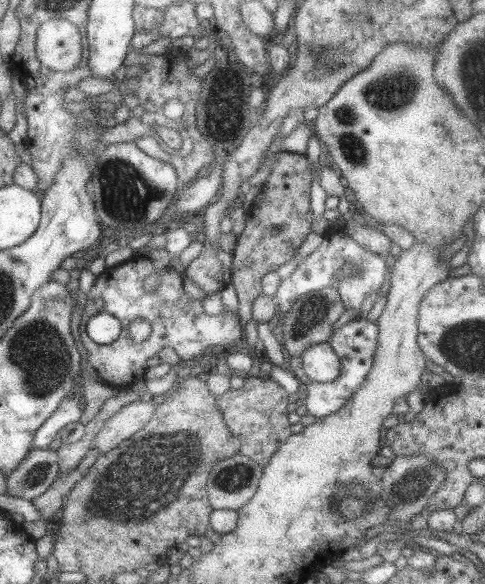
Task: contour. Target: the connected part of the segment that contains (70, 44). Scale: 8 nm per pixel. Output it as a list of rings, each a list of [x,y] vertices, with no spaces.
[[[51,20],[39,31],[39,58],[56,71],[72,71],[83,62],[85,36],[71,20]]]

